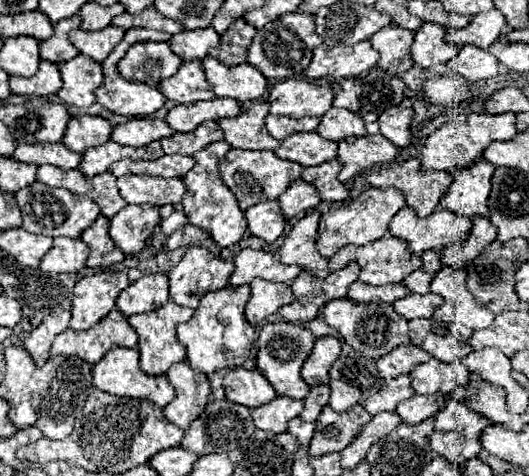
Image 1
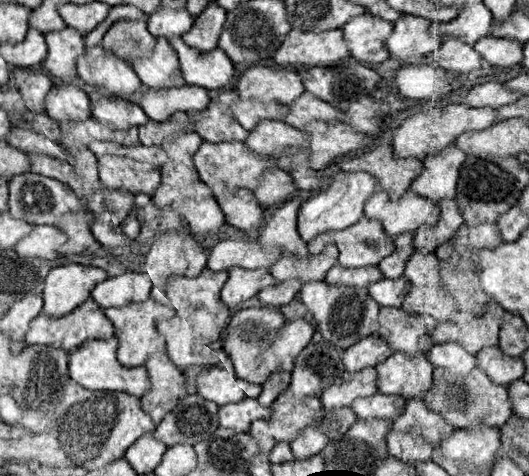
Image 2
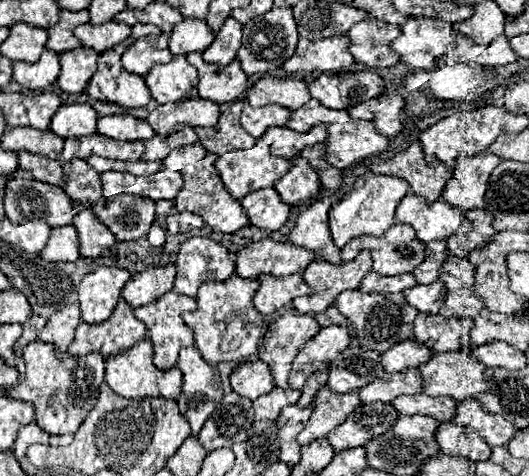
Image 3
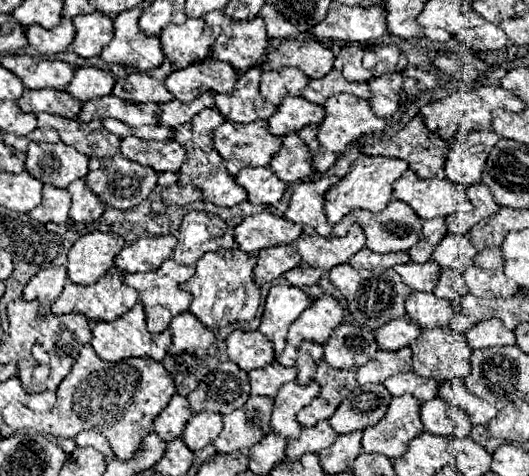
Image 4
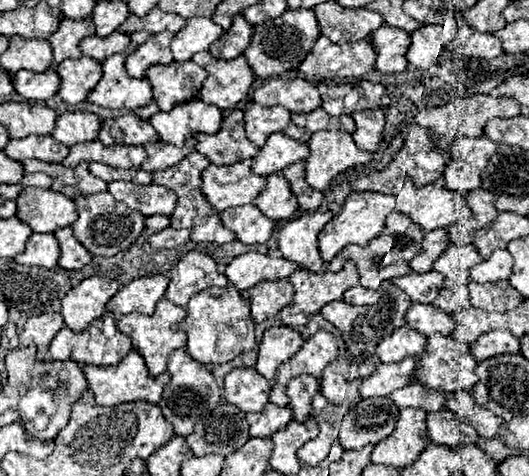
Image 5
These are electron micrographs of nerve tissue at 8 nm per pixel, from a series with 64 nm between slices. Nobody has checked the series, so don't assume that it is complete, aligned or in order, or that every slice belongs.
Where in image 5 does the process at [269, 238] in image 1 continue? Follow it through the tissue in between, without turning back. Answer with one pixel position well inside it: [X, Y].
[251, 227]

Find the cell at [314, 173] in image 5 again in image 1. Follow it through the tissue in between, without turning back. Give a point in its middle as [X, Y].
[357, 153]

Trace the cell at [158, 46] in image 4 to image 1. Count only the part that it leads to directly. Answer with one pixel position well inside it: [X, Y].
[126, 98]

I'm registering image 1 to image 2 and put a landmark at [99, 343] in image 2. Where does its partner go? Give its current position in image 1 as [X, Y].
[123, 350]

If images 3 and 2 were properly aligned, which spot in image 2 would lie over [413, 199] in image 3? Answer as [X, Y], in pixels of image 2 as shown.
[382, 191]

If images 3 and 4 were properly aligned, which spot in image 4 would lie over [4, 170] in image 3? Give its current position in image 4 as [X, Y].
[25, 133]

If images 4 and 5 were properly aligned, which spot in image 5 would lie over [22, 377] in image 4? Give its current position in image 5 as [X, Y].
[20, 426]

